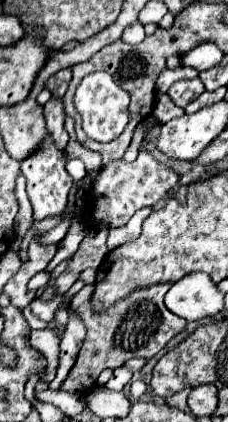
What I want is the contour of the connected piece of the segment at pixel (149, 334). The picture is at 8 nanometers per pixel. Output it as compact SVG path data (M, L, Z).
M158 283L152 287L134 289L128 297L118 299L112 307L108 307L102 313L92 311L92 303L90 303L92 293L94 293L92 285L86 285L82 291L78 291L70 305L76 309L80 319L84 319L88 323L88 335L80 347L74 367L70 369L68 377L60 385L60 391L88 393L94 387L96 377L104 369L108 369L108 367L118 369L132 357L150 359L158 351L162 351L170 339L174 339L180 331L184 331L186 321L180 319L178 315L170 313L164 305L164 295L170 287L172 287L172 283Z

